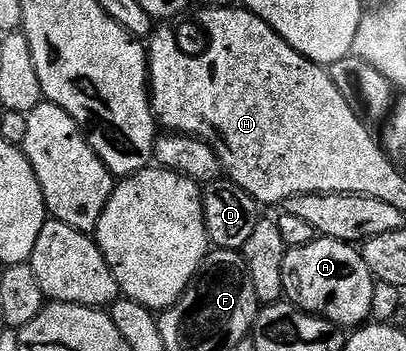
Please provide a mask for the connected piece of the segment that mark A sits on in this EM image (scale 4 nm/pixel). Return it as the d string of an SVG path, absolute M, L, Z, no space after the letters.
M319 235L303 247L285 250L283 287L288 304L340 325L346 331L356 330L372 318L374 284L373 272L367 267L356 244Z

